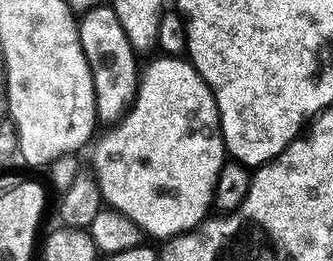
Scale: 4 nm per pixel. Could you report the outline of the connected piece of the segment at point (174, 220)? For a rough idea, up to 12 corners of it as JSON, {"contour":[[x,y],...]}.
{"contour":[[156,55],[91,146],[107,208],[195,229],[226,160],[210,87]]}

